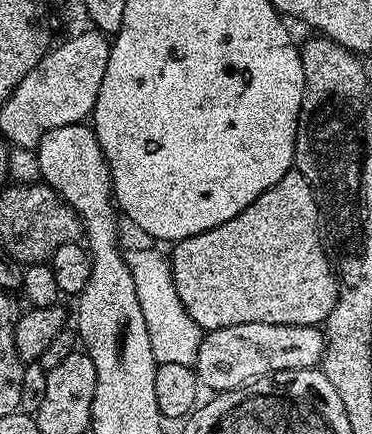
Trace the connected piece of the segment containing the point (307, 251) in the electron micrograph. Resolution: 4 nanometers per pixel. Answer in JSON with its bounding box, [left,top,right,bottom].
[168,170,338,330]

